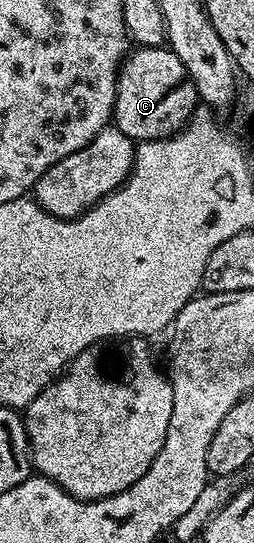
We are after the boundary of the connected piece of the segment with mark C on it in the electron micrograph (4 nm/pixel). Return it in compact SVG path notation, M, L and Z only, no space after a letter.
M134 47L117 73L112 123L134 142L162 140L180 132L198 107L195 86L187 79L183 62L168 47Z

